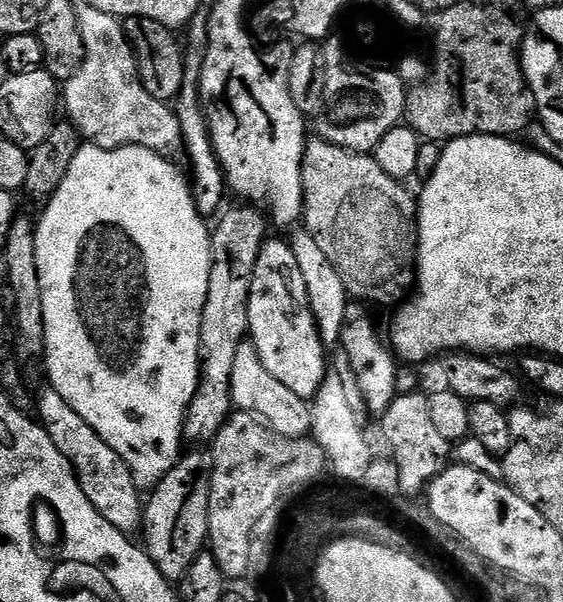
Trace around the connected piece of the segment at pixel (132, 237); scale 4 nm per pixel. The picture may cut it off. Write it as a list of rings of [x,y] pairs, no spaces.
[[[83,144],[64,175],[64,183],[50,200],[45,202],[42,221],[36,225],[36,267],[40,275],[40,291],[44,303],[44,327],[46,328],[46,351],[44,362],[50,372],[49,384],[70,404],[72,411],[128,463],[139,490],[146,491],[158,484],[159,479],[179,460],[178,448],[184,445],[186,412],[196,395],[200,376],[200,319],[204,311],[204,299],[208,299],[208,271],[212,271],[210,250],[211,226],[199,213],[192,185],[173,165],[169,156],[139,145],[125,145],[119,149],[101,149],[99,145]]]

